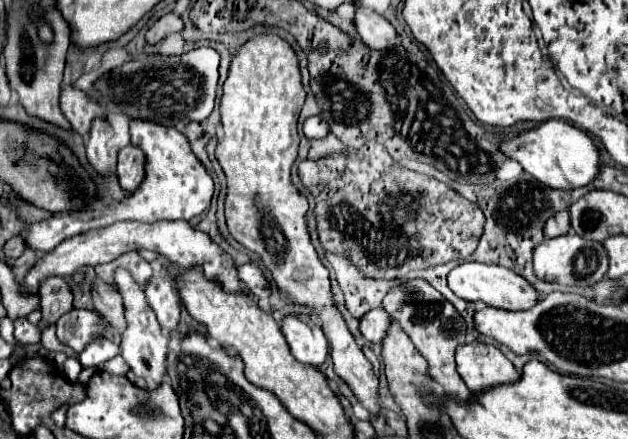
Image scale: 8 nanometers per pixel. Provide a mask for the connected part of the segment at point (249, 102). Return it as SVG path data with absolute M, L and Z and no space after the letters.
M257 34L249 38L233 56L229 66L229 76L223 84L221 98L221 122L223 122L223 138L217 142L217 160L227 176L227 198L225 198L225 218L231 236L261 256L265 266L271 270L275 284L281 292L285 292L293 302L313 306L313 320L323 328L329 346L331 358L335 364L335 374L353 390L359 404L367 408L373 416L379 416L379 378L373 372L371 362L365 358L355 338L347 330L345 320L333 306L331 290L329 290L329 272L319 262L319 256L309 240L305 212L307 200L299 194L299 190L291 182L291 166L297 158L299 134L297 134L297 118L305 102L305 90L299 72L299 60L295 50L287 40L277 34Z

